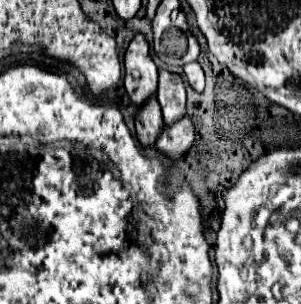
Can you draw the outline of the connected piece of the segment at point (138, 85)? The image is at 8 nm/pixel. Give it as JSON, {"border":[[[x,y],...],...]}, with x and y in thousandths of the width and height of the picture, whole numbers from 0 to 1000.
{"border":[[[452,109],[432,135],[412,181],[412,220],[412,286],[439,339],[458,352],[492,326],[492,313],[518,306],[525,280],[525,227],[498,188],[498,148],[472,109]]]}

